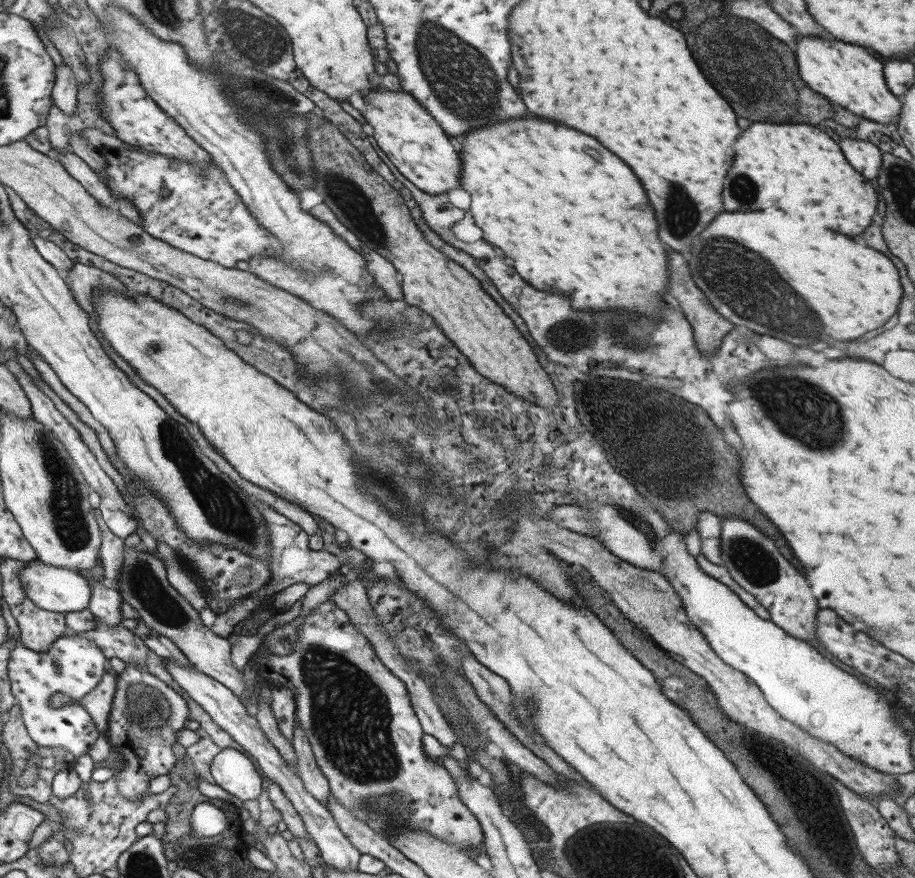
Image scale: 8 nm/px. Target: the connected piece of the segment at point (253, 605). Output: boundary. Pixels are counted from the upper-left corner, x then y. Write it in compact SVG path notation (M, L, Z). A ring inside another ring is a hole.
M251 498L251 502L257 506L257 510L259 510L259 514L263 516L263 522L265 522L265 526L267 526L267 530L269 530L269 538L271 538L269 544L271 544L271 550L273 550L273 552L271 552L271 554L273 554L273 556L271 556L271 564L269 564L271 578L269 578L269 582L267 582L259 592L255 592L255 594L251 594L251 596L247 596L247 598L243 598L243 600L233 600L233 606L231 606L227 612L215 616L215 620L213 620L213 624L211 624L209 630L211 630L215 636L219 636L219 638L227 638L229 634L233 634L235 624L239 624L239 622L247 620L251 614L255 614L255 610L257 610L259 604L267 602L273 594L281 592L283 588L287 588L287 586L291 586L291 584L297 584L297 582L307 582L309 588L311 588L311 586L315 586L315 584L319 584L319 582L325 582L329 576L341 572L341 566L337 564L337 560L335 560L333 554L329 554L329 552L325 552L325 550L317 550L317 552L315 552L315 550L309 550L309 548L307 548L309 534L307 534L303 528L299 528L295 522L287 520L283 514L279 514L279 512L275 512L275 510L269 510L269 506L265 506L263 502L253 500L253 498Z

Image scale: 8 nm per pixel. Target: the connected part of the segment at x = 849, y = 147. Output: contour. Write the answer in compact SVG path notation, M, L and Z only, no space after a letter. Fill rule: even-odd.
M839 138L837 144L853 170L863 174L867 180L877 180L881 166L881 152L877 146L873 146L869 140L859 138Z

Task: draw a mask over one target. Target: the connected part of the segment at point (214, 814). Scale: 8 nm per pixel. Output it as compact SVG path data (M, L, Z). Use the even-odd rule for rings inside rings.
M197 804L191 814L191 834L197 838L217 836L227 828L227 816L223 810L211 804Z

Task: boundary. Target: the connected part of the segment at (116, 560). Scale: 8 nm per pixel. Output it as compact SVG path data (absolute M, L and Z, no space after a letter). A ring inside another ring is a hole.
M99 508L93 510L95 522L99 524L99 532L101 532L101 548L99 548L99 562L103 564L103 574L105 578L113 580L109 582L111 588L117 588L117 578L121 574L121 564L123 564L123 538L115 536L107 524L101 520Z

